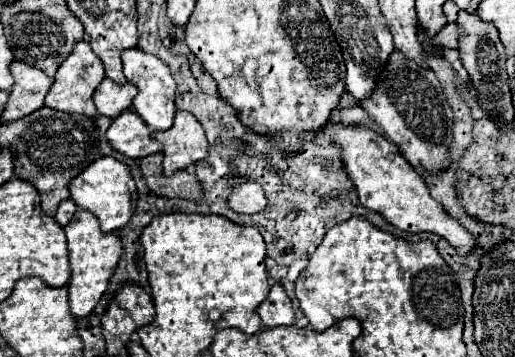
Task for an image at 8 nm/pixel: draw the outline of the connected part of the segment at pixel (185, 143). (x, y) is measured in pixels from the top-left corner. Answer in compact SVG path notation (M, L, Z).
M177 111L173 127L167 131L153 131L153 137L163 143L163 171L167 177L195 165L207 157L209 151L201 123L187 111Z

